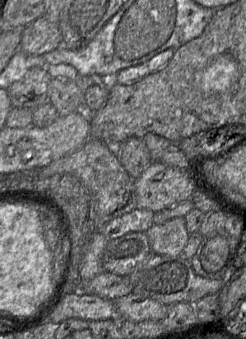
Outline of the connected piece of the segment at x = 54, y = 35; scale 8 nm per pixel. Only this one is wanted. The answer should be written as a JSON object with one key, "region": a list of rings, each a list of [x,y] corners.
{"region":[[[41,16],[22,29],[19,50],[30,55],[42,55],[62,46],[59,24]]]}

